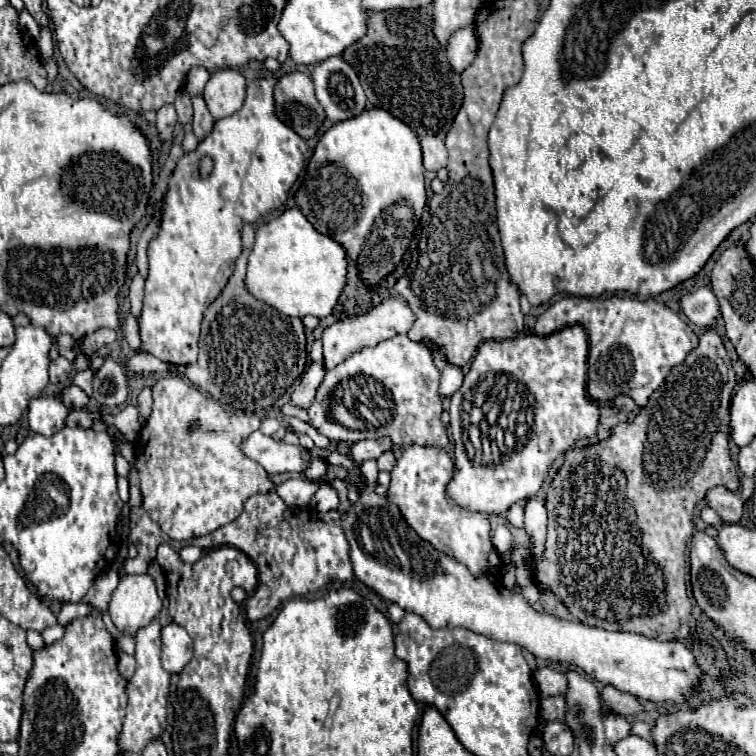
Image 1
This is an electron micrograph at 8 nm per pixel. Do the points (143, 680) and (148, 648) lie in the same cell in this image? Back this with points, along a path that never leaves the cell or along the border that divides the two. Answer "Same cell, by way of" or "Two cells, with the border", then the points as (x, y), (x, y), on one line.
Same cell, by way of (143, 678), (153, 668)

